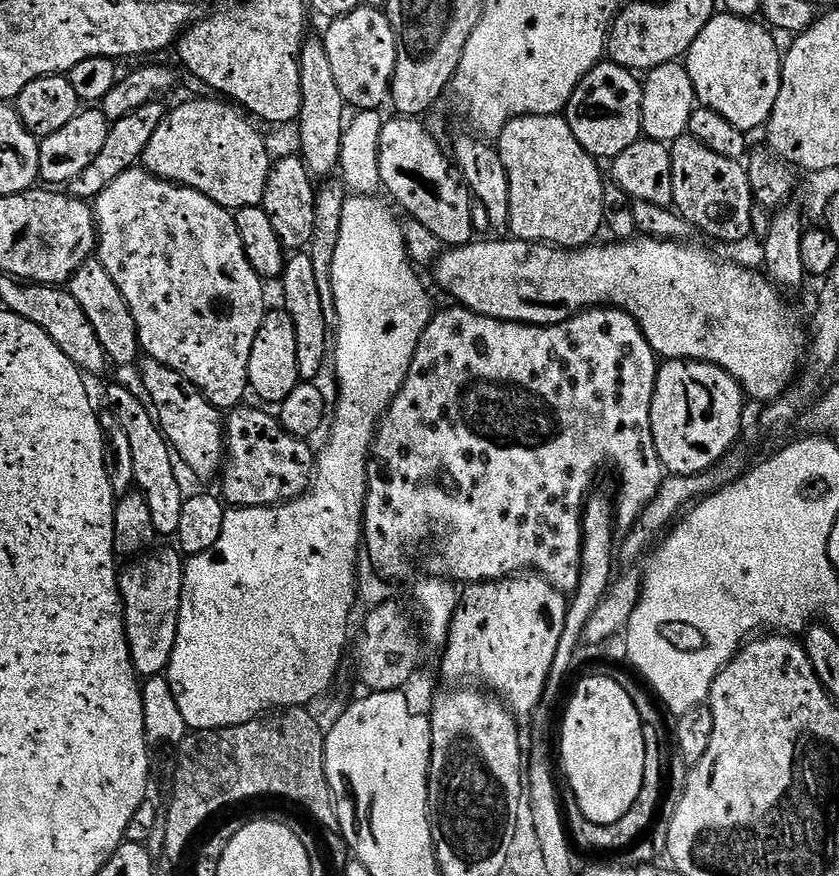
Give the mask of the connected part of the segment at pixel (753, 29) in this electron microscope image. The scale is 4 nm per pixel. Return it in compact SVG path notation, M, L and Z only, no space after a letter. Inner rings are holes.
M731 14L713 15L705 23L686 53L686 71L696 91L696 99L710 111L716 111L726 122L730 122L738 129L763 129L772 117L774 102L778 102L780 89L780 65L782 63L781 49L776 49L776 40L771 31L763 23L753 22L748 18L741 18Z

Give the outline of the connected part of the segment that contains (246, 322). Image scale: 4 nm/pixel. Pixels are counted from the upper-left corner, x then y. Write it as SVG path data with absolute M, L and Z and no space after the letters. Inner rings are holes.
M128 166L121 176L116 176L100 192L100 197L94 203L94 223L96 226L96 235L104 232L104 258L98 262L99 267L113 279L114 285L121 292L130 314L136 312L134 322L136 323L136 333L138 338L144 336L144 342L141 349L152 348L156 356L161 360L168 360L169 364L176 364L176 371L179 374L188 372L186 378L192 376L190 382L196 380L194 387L204 384L208 388L206 399L212 396L210 402L215 404L221 410L231 410L241 403L244 391L249 391L248 367L250 366L250 350L254 350L254 338L262 326L266 315L264 308L264 284L265 281L250 266L250 262L244 253L242 238L238 234L235 215L229 209L223 208L218 202L206 198L193 188L185 188L183 184L178 184L170 180L161 180L153 172L145 170L140 166Z

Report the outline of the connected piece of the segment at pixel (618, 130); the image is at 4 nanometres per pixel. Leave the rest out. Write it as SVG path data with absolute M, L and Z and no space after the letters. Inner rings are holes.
M602 60L583 74L576 93L566 109L568 125L572 127L572 133L578 138L578 142L592 156L597 158L615 158L627 150L631 144L636 143L642 136L642 102L644 101L644 89L641 81L635 80L633 73L621 64L611 60Z

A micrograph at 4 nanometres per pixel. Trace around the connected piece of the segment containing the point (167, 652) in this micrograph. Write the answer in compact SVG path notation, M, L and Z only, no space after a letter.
M176 550L160 552L119 573L122 632L127 639L130 663L137 677L159 676L168 667L176 641L174 617L180 603L181 579L182 556Z

